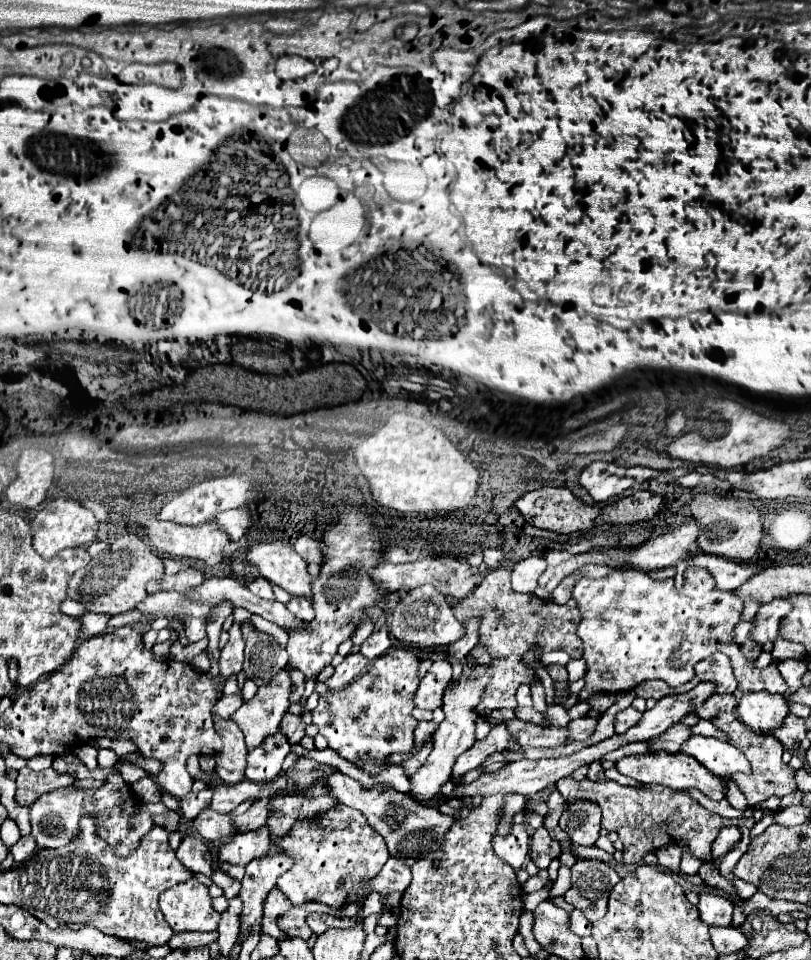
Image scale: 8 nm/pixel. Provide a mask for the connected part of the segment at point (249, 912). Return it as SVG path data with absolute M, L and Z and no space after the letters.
M280 854L266 860L254 860L250 862L250 866L246 866L246 876L240 890L240 898L244 904L242 930L248 928L252 934L260 930L264 900L268 892L276 886L276 878L284 874L290 866L290 858L282 858Z

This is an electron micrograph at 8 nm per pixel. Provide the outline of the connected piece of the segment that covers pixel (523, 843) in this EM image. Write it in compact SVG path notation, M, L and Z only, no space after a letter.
M512 824L512 830L508 836L498 836L498 832L494 832L494 838L492 838L492 848L496 856L506 860L516 870L520 870L526 862L528 844L530 844L530 838L526 830L522 830L522 824Z

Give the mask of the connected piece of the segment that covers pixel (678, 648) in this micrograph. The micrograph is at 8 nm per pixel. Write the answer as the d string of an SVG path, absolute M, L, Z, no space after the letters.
M614 568L610 576L590 580L580 578L574 586L572 598L580 608L580 624L578 636L584 644L584 660L588 664L588 672L584 676L586 686L580 692L582 698L588 698L596 692L628 692L646 680L664 680L670 686L680 686L696 676L694 666L700 660L710 658L714 652L722 652L730 658L732 670L738 682L740 692L786 692L786 682L778 672L776 664L770 664L764 670L754 668L752 662L742 658L742 650L730 642L730 634L734 624L738 624L742 614L742 600L732 592L714 590L714 580L708 578L704 570L686 570L684 586L674 588L674 580L652 580L646 572L638 568Z

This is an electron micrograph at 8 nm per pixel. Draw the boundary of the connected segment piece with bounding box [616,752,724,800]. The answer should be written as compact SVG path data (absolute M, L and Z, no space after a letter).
M656 752L656 754L636 754L636 756L624 756L622 760L616 762L616 770L624 776L634 778L636 782L642 784L664 784L674 790L688 790L696 788L702 794L706 794L710 800L722 800L724 798L724 784L716 774L706 770L696 758L676 752L676 754L666 754L666 752Z

